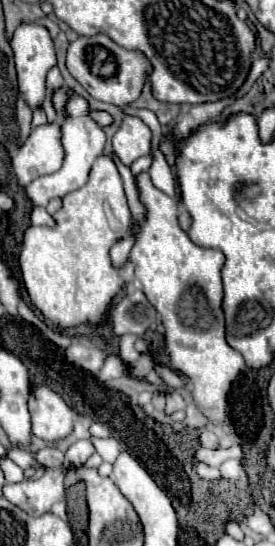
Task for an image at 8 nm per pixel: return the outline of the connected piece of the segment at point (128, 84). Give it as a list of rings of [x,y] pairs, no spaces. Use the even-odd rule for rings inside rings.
[[[97,34],[97,36],[79,36],[75,42],[69,44],[67,48],[67,70],[69,74],[95,98],[95,100],[101,100],[101,102],[109,102],[109,104],[115,104],[115,106],[125,106],[125,104],[131,104],[135,102],[139,96],[141,96],[141,90],[143,90],[143,84],[149,80],[149,74],[153,72],[153,66],[149,64],[147,56],[139,50],[125,50],[121,46],[117,46],[111,38],[107,38],[105,34]],[[89,44],[101,44],[105,46],[117,60],[117,74],[107,78],[107,76],[97,76],[89,70],[89,66],[85,64],[85,48]]]

